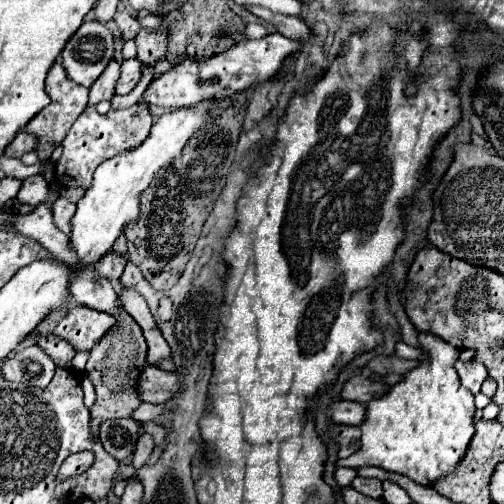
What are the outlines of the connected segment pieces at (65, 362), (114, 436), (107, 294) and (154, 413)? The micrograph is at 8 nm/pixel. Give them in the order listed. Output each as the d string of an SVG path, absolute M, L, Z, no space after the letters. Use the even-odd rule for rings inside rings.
M47 333L40 335L38 345L57 366L64 368L72 367L71 362L76 351L65 340L54 336L52 333Z
M132 418L106 420L100 432L104 450L116 460L126 460L134 452L138 436L140 436L140 424L134 422Z
M82 268L80 272L76 272L76 276L72 278L72 296L78 304L108 312L112 316L116 316L122 308L114 284L98 276L94 268Z
M143 403L133 412L132 418L140 423L154 420L163 409L164 404Z

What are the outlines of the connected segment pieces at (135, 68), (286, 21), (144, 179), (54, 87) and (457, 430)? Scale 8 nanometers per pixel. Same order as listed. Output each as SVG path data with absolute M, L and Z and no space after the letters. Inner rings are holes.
M124 60L122 62L122 72L120 72L120 80L114 88L114 94L128 94L136 82L140 80L140 74L142 74L142 64L140 60Z
M246 6L254 16L266 20L268 24L272 24L282 36L288 36L290 40L306 40L310 38L310 30L304 24L302 18L296 16L284 16L284 14L274 14L268 8L258 8L258 6Z
M204 100L194 108L180 108L176 112L168 112L160 116L160 120L152 126L150 136L132 152L122 152L106 162L102 162L94 172L92 188L86 190L84 198L78 202L78 210L72 218L70 240L78 254L78 260L84 264L96 264L112 244L126 230L126 226L140 216L140 194L148 188L154 174L168 166L174 158L180 156L188 138L196 132L196 128L204 128L210 122L210 106L214 100Z
M56 62L56 64L50 68L50 72L48 72L48 78L46 78L46 94L50 96L50 104L48 104L42 112L38 112L38 114L24 126L24 130L26 130L26 132L32 132L32 136L36 136L36 140L38 140L36 152L38 152L40 162L50 160L52 150L64 140L64 136L66 136L66 132L70 130L70 126L76 122L76 118L80 116L80 112L84 112L86 106L88 106L88 88L84 88L84 86L72 82L72 80L66 76L66 72L64 72L64 68L62 68L60 62Z
M420 334L420 348L428 352L428 358L414 370L404 374L404 380L392 390L366 404L366 422L362 428L362 446L358 454L352 454L346 460L338 460L338 466L350 466L350 468L362 468L362 466L378 466L386 472L396 472L408 476L412 482L420 486L432 486L436 480L452 474L456 466L460 464L462 456L468 450L468 444L476 432L474 428L474 396L472 392L464 390L460 384L460 378L456 374L454 360L458 358L458 350L444 340L438 340L432 334Z

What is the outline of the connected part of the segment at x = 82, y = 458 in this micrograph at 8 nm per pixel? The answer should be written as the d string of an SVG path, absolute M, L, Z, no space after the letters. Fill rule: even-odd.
M90 450L86 452L78 452L72 454L64 460L62 468L60 468L60 474L58 474L58 480L66 480L70 476L78 476L78 474L84 474L94 462L94 454Z

